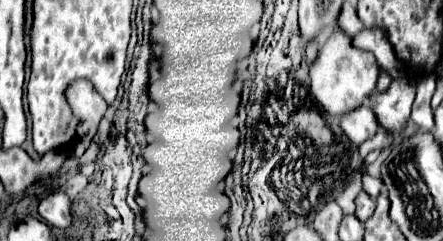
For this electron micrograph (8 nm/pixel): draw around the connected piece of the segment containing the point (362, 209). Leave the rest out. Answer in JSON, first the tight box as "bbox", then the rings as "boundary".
{"bbox":[355,192,375,222],"boundary":[[[359,192],[357,194],[357,198],[355,198],[355,206],[357,206],[357,212],[355,212],[355,216],[361,220],[361,222],[365,222],[371,214],[373,214],[373,210],[375,210],[375,202],[367,196],[367,192]]]}

